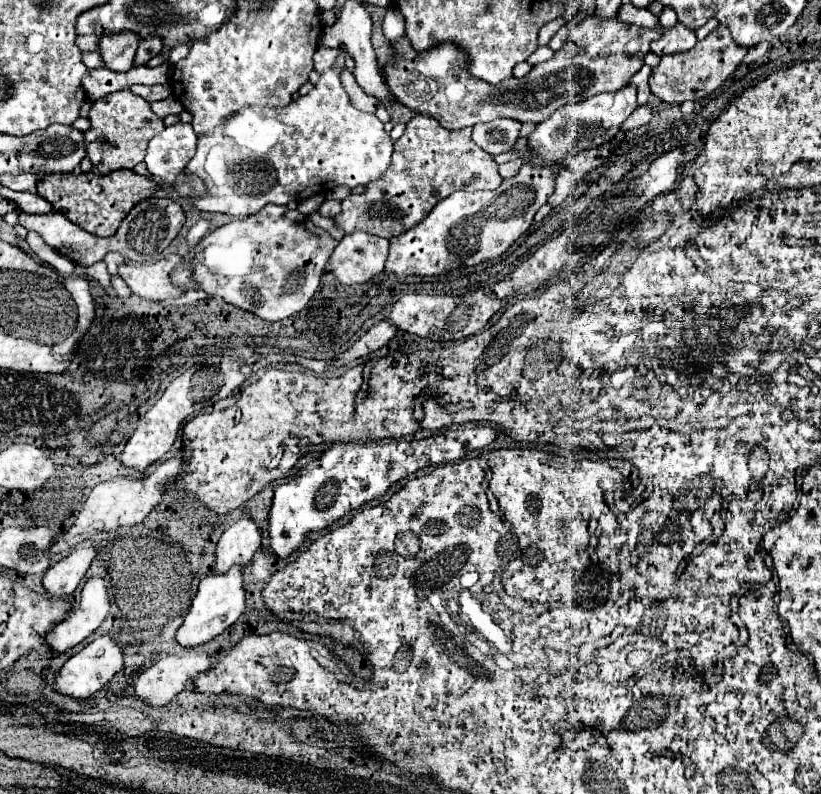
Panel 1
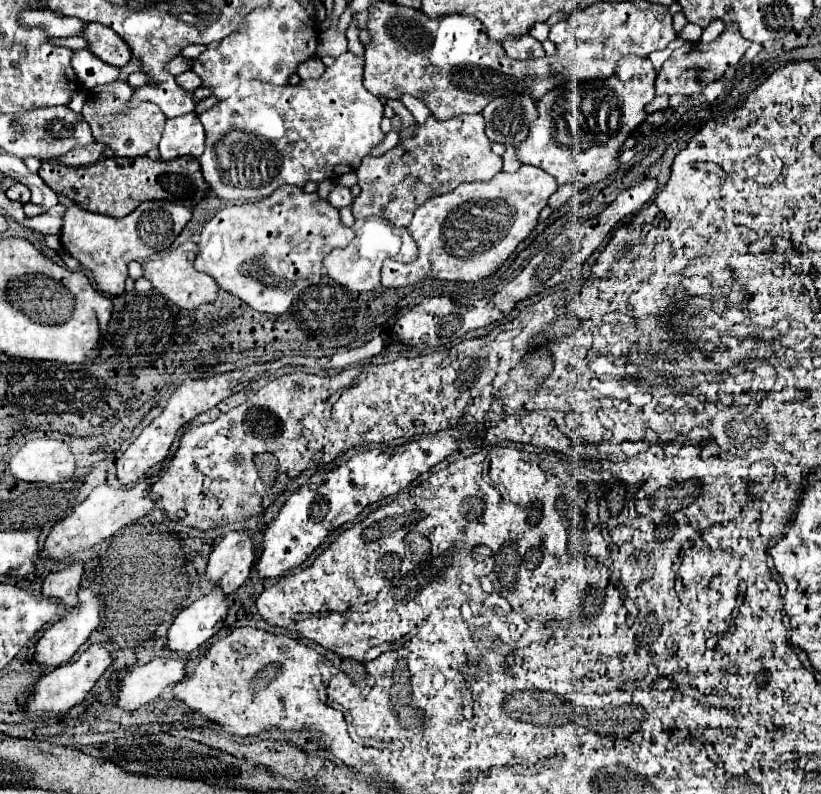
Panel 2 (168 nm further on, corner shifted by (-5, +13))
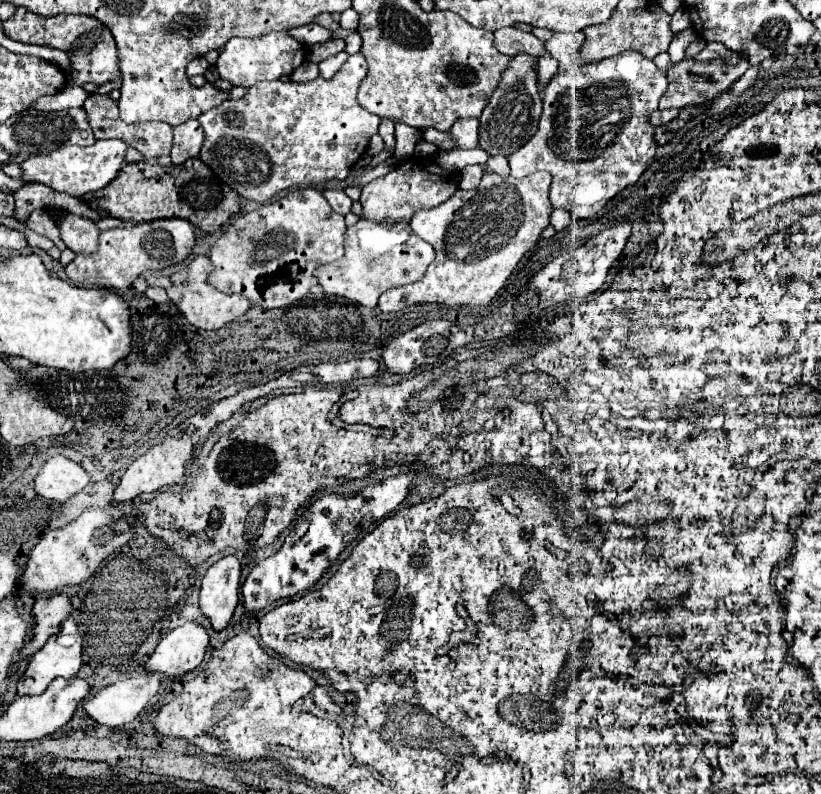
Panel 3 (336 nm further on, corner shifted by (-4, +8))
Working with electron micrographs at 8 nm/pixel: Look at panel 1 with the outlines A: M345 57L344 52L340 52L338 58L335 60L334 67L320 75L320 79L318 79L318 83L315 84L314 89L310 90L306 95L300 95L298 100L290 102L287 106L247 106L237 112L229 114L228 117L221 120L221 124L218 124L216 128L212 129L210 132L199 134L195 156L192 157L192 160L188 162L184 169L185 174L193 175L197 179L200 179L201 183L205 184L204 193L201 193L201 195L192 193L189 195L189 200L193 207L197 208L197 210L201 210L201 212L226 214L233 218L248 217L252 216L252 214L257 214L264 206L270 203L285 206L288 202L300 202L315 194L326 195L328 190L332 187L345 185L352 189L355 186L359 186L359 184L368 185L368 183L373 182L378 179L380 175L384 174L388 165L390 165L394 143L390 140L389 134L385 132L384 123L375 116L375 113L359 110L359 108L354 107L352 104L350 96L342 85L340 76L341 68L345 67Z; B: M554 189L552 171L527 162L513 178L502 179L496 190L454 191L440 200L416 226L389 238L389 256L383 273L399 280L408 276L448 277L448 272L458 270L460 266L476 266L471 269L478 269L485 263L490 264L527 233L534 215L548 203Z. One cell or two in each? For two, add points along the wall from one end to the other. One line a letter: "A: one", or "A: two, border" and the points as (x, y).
A: one
B: one

